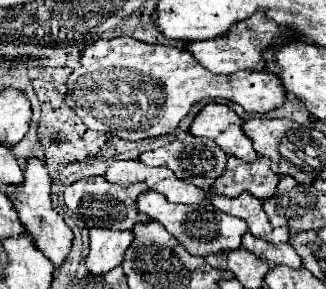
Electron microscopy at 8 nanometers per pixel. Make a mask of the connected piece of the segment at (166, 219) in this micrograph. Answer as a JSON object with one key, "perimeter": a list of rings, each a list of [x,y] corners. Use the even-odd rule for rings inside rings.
{"perimeter":[[[146,191],[138,197],[138,211],[162,223],[168,229],[168,233],[172,233],[188,249],[188,253],[200,255],[200,257],[240,249],[242,235],[248,231],[242,219],[226,215],[224,211],[218,211],[214,205],[210,205],[210,201],[202,201],[198,205],[176,205],[166,201],[166,197],[156,191]]]}

